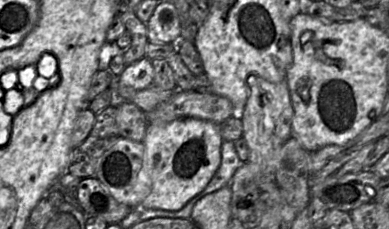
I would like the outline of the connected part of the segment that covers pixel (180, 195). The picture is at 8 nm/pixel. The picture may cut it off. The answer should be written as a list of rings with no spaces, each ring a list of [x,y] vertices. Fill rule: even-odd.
[[[183,118],[162,124],[149,124],[144,144],[144,170],[151,182],[151,192],[141,203],[142,209],[178,211],[192,198],[201,193],[216,174],[222,158],[223,138],[219,124],[196,119]]]

